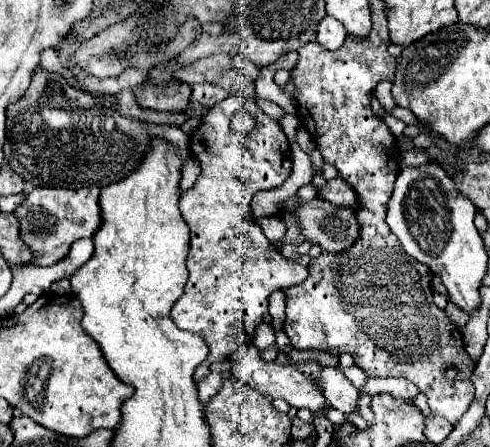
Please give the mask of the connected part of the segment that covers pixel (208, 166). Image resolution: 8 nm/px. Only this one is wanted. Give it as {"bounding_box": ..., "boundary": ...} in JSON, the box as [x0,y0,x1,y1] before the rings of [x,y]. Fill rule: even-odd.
{"bounding_box":[171,97,307,381],"boundary":[[[227,97],[225,101],[217,103],[213,109],[209,109],[207,115],[203,115],[201,123],[189,137],[189,149],[191,157],[199,163],[201,175],[195,181],[195,185],[185,191],[179,199],[181,213],[191,227],[191,247],[187,257],[189,267],[189,281],[185,285],[183,297],[175,303],[171,317],[177,323],[179,329],[187,329],[191,333],[197,333],[205,339],[209,347],[207,359],[197,367],[195,381],[201,381],[205,375],[209,375],[209,367],[215,361],[227,359],[233,349],[241,349],[241,345],[247,341],[253,341],[255,327],[263,321],[263,315],[267,313],[269,295],[275,289],[287,289],[291,285],[299,285],[307,277],[307,267],[299,265],[297,261],[285,259],[279,249],[267,241],[267,237],[261,233],[257,223],[251,215],[251,197],[257,191],[271,191],[285,183],[285,179],[291,173],[291,149],[289,141],[279,127],[279,123],[271,117],[267,117],[255,101],[245,101],[241,97]],[[235,113],[251,113],[255,117],[255,129],[251,133],[237,133],[231,125],[231,117]]]}

